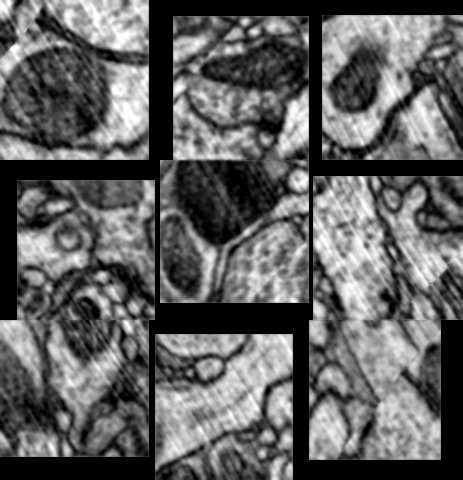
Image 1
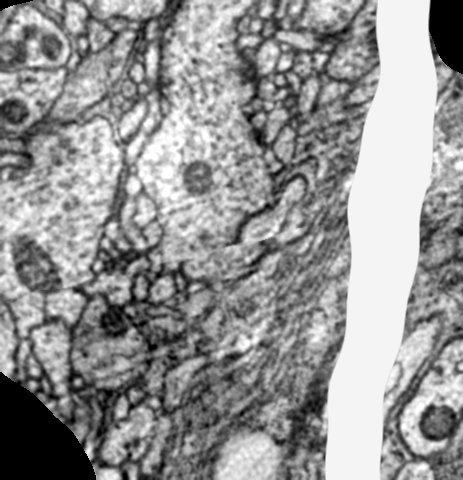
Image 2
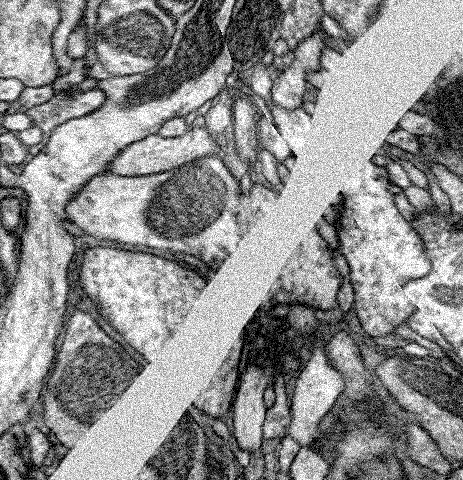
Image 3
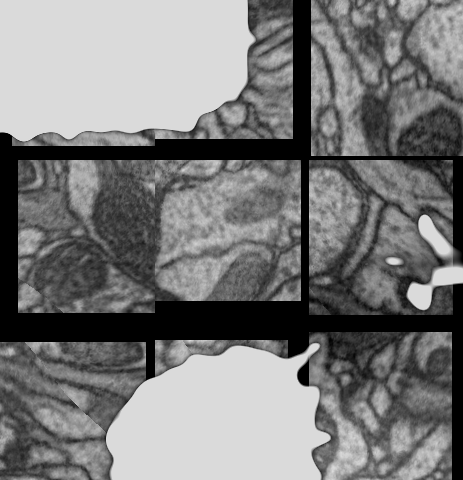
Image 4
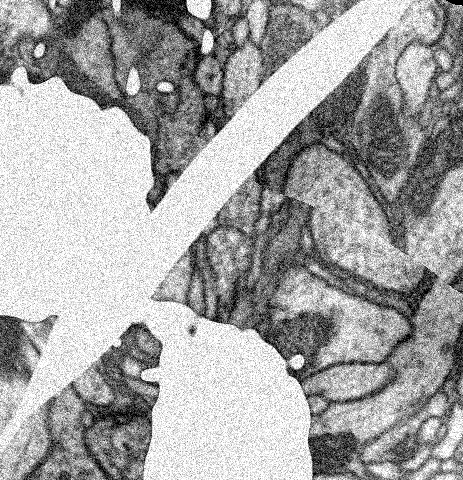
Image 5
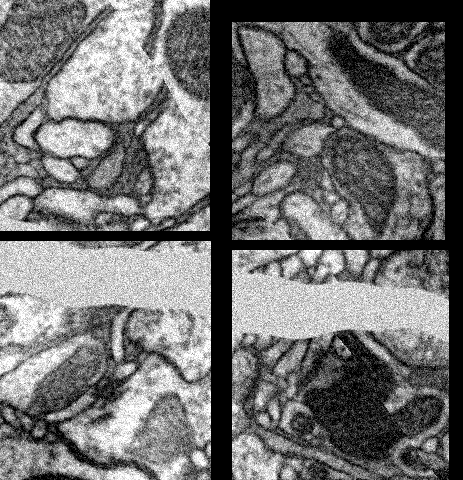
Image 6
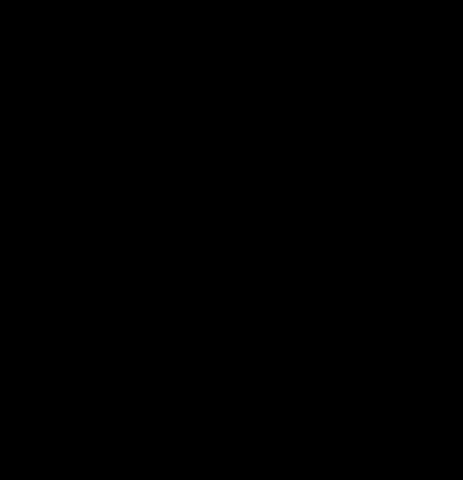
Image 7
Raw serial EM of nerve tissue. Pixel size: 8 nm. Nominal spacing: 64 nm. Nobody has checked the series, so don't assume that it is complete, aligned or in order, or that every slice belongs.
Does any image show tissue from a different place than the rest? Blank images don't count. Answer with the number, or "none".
2

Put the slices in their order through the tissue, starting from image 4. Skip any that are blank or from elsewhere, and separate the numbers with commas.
4, 5, 3, 6, 1

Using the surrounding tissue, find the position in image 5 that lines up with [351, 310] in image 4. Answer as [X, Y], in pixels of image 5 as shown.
[282, 278]

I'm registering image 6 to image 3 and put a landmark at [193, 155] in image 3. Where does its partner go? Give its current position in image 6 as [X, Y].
[263, 85]

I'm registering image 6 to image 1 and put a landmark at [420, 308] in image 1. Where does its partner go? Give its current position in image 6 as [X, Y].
[268, 188]

